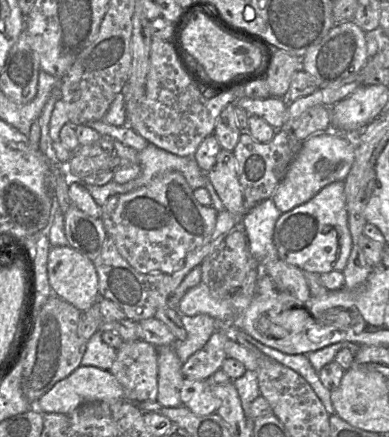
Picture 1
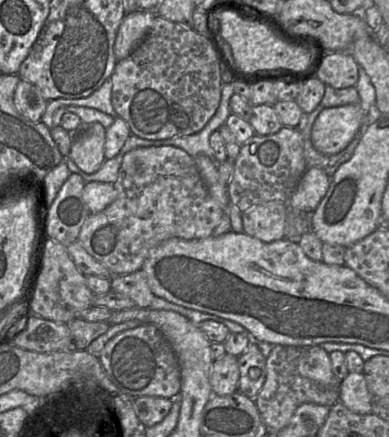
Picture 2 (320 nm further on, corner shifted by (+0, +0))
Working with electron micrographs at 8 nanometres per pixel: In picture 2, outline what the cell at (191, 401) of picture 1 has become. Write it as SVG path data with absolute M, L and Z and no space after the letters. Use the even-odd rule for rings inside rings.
M225 354L214 361L210 372L213 395L226 396L237 392L239 376L236 356Z

